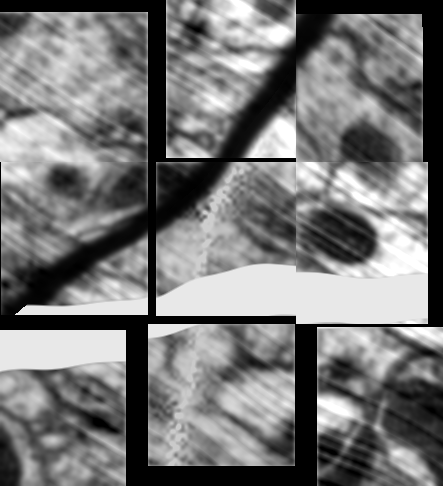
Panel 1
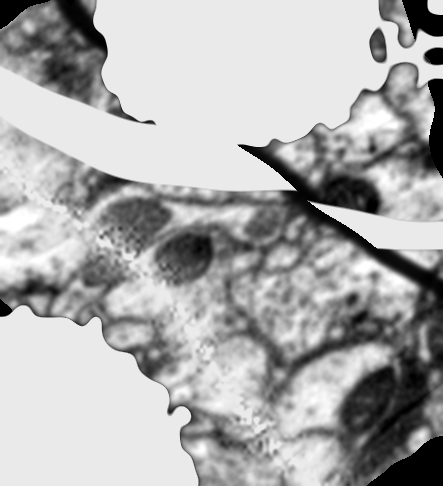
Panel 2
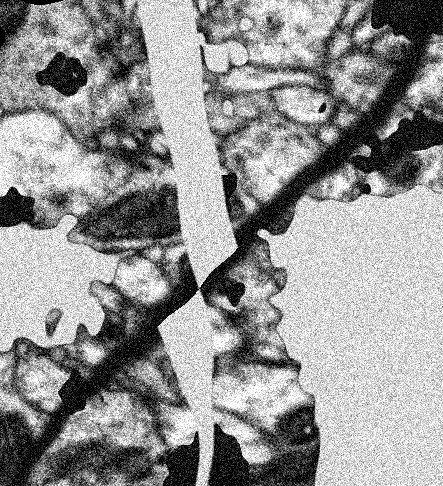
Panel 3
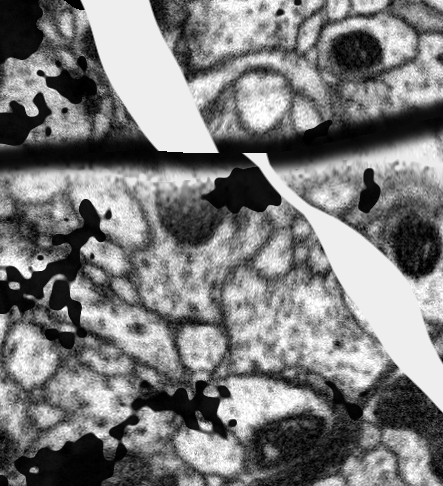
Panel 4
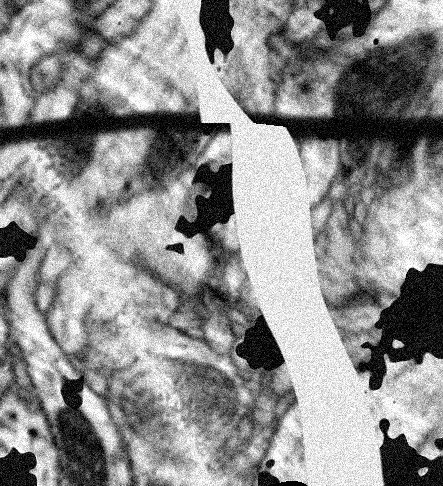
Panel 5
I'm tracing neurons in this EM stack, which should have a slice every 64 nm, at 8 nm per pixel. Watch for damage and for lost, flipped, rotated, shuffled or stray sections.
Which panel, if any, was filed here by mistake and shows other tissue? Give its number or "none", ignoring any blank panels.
5

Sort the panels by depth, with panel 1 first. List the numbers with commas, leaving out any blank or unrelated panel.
1, 3, 2, 4

